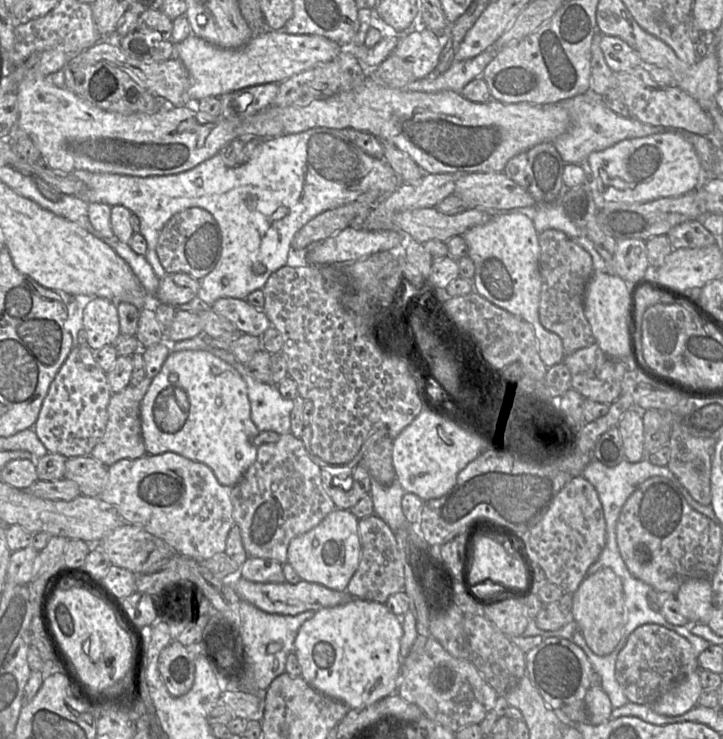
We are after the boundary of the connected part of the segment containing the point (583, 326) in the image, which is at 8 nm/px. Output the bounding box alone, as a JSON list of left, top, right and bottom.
[538,230,595,358]

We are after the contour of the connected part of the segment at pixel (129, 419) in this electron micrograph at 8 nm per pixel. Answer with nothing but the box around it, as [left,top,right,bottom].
[90,378,152,467]

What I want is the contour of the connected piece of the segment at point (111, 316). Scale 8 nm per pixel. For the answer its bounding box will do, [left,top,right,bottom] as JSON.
[83,297,120,351]

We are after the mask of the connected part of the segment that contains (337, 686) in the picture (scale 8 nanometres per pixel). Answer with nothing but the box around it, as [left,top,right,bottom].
[294,599,403,709]

